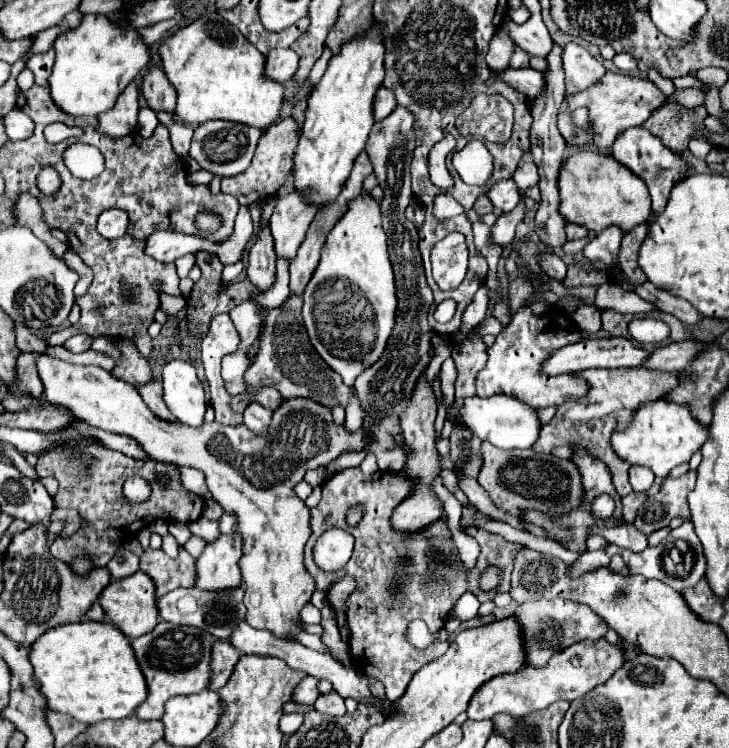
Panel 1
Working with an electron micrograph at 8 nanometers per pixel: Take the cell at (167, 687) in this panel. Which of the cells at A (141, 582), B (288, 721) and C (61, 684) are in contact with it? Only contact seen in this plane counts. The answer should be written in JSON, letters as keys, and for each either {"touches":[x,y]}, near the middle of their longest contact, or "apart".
{"A":{"touches":[147,632]},"B":"apart","C":{"touches":[143,676]}}

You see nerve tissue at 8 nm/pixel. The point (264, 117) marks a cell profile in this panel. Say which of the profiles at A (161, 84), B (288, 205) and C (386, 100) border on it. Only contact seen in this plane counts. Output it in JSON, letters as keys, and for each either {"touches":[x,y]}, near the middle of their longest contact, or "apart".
{"A":{"touches":[172,87]},"B":"apart","C":"apart"}

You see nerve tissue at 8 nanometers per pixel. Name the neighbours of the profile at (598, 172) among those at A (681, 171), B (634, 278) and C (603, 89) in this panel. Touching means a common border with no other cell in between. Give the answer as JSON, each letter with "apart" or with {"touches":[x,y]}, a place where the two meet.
{"A":{"touches":[636,175]},"B":{"touches":[635,227]},"C":{"touches":[601,150]}}

